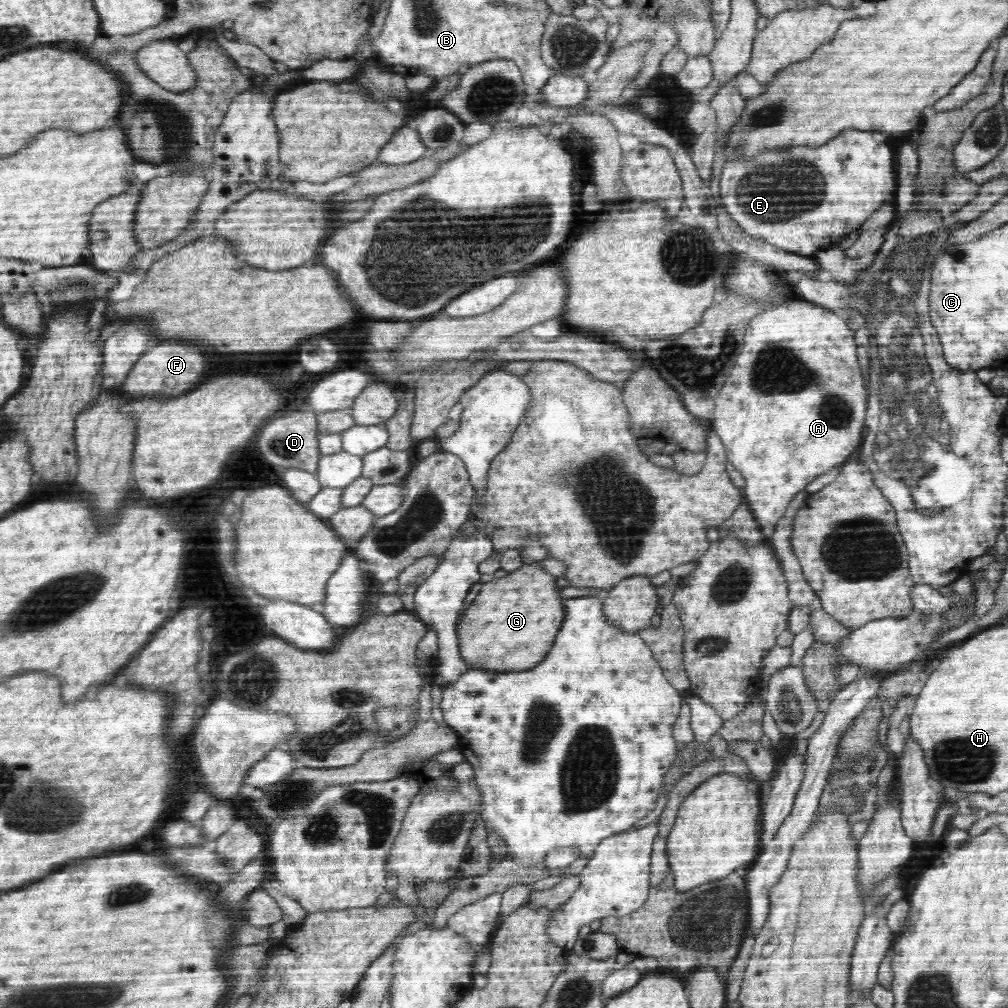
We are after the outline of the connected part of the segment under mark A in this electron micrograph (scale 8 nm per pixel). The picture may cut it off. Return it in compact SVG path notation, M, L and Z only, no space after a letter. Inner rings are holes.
M799 297L793 298L790 302L784 302L780 306L764 309L760 314L752 317L747 324L744 333L745 342L742 352L738 355L736 364L730 371L730 376L720 390L720 394L715 398L714 418L709 423L709 427L714 428L716 434L721 438L726 449L727 460L730 461L736 470L745 478L745 487L742 489L744 502L753 512L753 516L759 524L759 529L766 539L775 534L776 526L782 520L784 512L788 508L791 500L806 488L816 476L828 472L830 468L846 462L850 454L860 446L860 437L864 430L864 417L867 414L867 393L864 387L864 376L856 357L855 332L848 328L844 319L840 319L834 311L824 309L822 306L801 300Z

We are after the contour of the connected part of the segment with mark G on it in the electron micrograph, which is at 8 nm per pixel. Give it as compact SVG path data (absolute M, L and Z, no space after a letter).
M523 564L522 568L518 567L514 572L501 573L484 583L476 598L455 623L460 655L470 669L500 672L532 669L547 657L566 616L567 608L564 608L564 597L558 592L556 578L544 572L538 564Z

